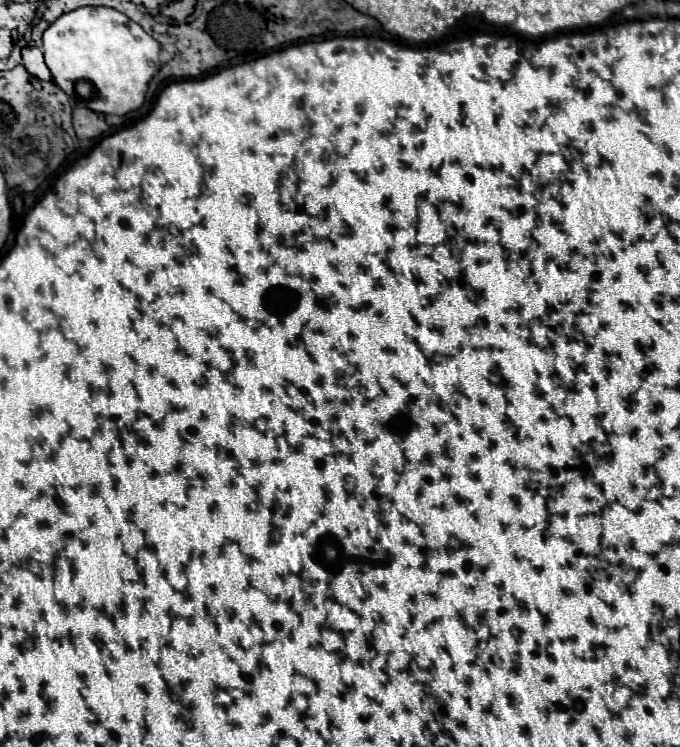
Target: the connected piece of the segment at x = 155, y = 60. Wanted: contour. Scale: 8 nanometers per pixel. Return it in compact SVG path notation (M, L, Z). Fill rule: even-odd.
M79 7L61 15L43 33L43 55L53 81L95 113L127 115L139 109L149 81L161 67L159 51L159 43L141 25L109 7Z

